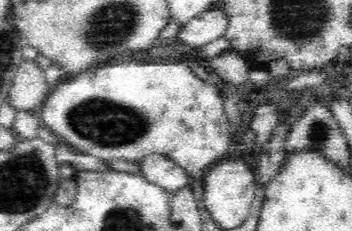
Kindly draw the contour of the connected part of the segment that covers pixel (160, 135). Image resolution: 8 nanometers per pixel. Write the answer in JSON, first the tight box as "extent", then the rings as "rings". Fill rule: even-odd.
{"extent":[38,63,233,177],"rings":[[[118,63],[92,68],[65,78],[51,89],[47,99],[38,109],[39,120],[52,133],[59,136],[75,152],[99,157],[106,161],[112,158],[138,163],[141,156],[165,155],[193,177],[201,177],[203,170],[211,167],[232,149],[233,128],[225,116],[223,100],[215,84],[207,83],[193,74],[192,64]]]}

